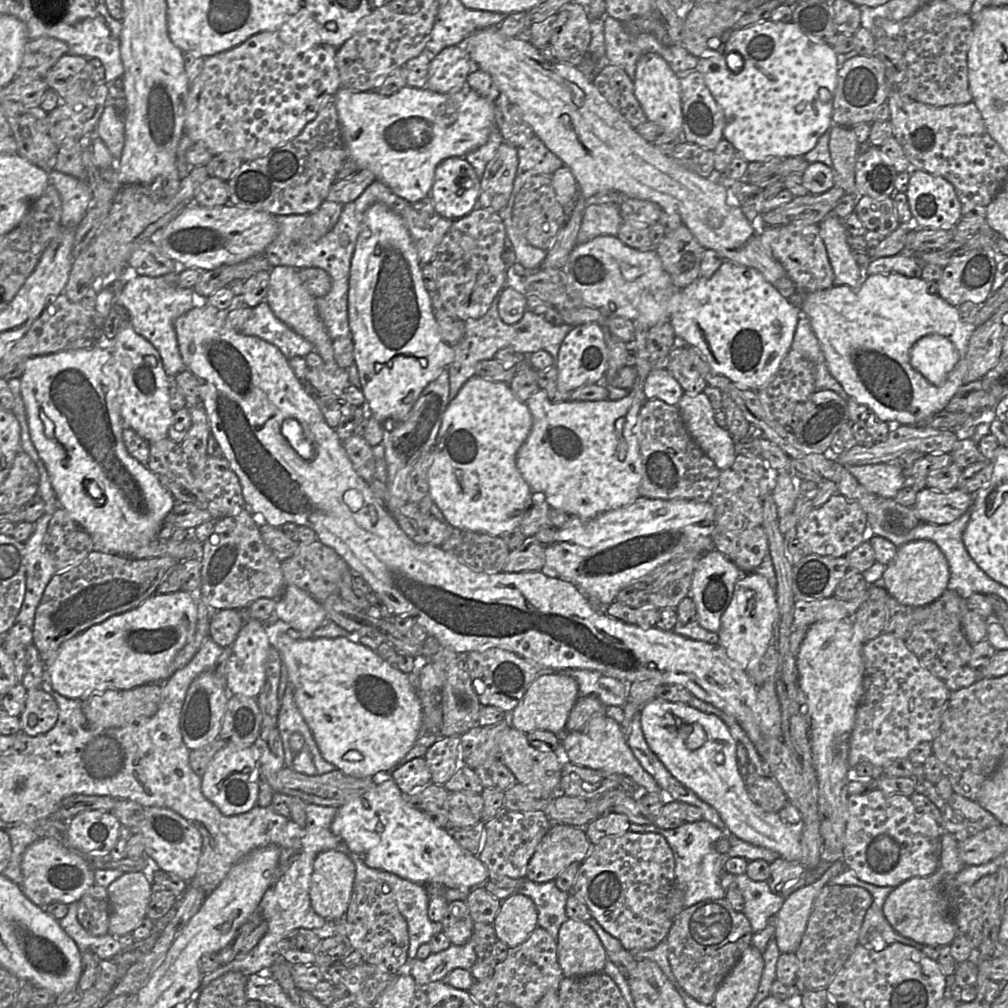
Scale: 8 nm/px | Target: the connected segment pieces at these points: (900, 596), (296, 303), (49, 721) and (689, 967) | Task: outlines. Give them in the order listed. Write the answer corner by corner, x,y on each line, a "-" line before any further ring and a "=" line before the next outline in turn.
918,540
897,548
893,561
887,565
881,584
900,604
919,607
937,600
947,590
950,578
948,562
932,541
=
290,266
272,267
270,284
265,301
269,304
274,315
297,334
312,343
324,362
335,361
333,340
319,317
316,298
313,297
301,281
299,270
=
42,689
27,690
25,707
19,716
20,730
34,737
51,730
58,719
55,699
=
708,899
683,908
674,918
667,936
668,960
681,987
698,1002
713,1005
718,987
735,966
744,950
751,945
753,934
751,924
743,911
734,910
726,899

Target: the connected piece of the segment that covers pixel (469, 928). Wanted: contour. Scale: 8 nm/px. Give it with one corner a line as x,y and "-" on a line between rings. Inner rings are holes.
465,901
450,902
442,924
444,933
453,945
464,945
472,938
474,921

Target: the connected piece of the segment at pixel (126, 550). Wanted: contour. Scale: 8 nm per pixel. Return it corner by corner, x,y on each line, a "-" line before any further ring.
106,341
97,345
75,351
61,351
57,353
34,356
26,360
25,370
20,377
21,395
25,405
27,424
32,443
43,461
49,475
51,486
56,494
58,505
65,509
69,516
85,530
92,540
93,550
101,553
130,556
137,549
146,546
153,539
158,537
165,518
177,503
171,493
160,483
158,477
146,465
141,464
132,457
123,440
124,426
121,418
120,404
117,390
113,380
103,372
103,367
109,361
111,353
107,350

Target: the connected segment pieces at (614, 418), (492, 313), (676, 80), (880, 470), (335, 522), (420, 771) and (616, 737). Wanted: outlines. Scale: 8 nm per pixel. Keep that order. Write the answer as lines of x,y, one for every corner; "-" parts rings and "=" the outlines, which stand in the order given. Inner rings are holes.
633,321
637,342
637,376
627,397
612,401
564,401
553,403
546,391
539,389
526,402
532,417
528,437
517,452
517,467
532,492
545,495
551,508
566,512
570,516
591,519
602,513
625,507
639,495
642,479
642,460
638,438
638,419
642,406
647,401
644,386
649,373
650,354
647,348
649,327
=
500,294
495,297
487,313
479,319
468,319
465,322
465,335
463,339
453,347
455,359
448,367
449,370
449,399
453,400
466,381
475,374
479,362
495,358
498,350
511,347
523,354
533,354
544,350
552,355
555,366
558,359
561,344
573,326
561,324
555,326
547,322
543,316
536,315
526,309
522,319
515,324
504,323
498,312
=
645,53
636,64
634,79
635,96
647,119
664,129
664,133
682,135
683,114
680,78
669,64
656,53
=
897,462
865,465
846,465
847,471
868,491
893,499
905,483
905,476
=
208,303
200,307
194,306
190,311
176,319
174,328
184,367
191,371
199,380
201,406
206,411
210,431
221,449
222,456
229,462
231,469
237,475
241,484
244,502
248,509
254,513
253,515
255,515
258,526
262,523
268,523
274,527
281,527
287,522
292,522
298,526
312,528
317,535
317,540
334,549
354,573
360,574
368,583
371,590
376,593
390,609
393,609
395,615
412,617
414,623
422,625
426,628
429,635
438,639
441,648
450,648
458,653
482,651
488,648
508,650
535,664
540,669
540,673
542,671
580,669
596,671
606,677
615,678
627,683
652,679
659,681
663,685
682,685
688,689
693,696
712,704
726,714
734,717
754,746
763,736
781,738
781,706
776,692
775,679
769,679
762,686
756,686
749,679
747,671
730,660
725,649
719,643
709,644
704,641
688,639
676,634
674,631
662,631
656,626
644,629
636,625
627,624
606,614
599,614
592,609
587,596
581,593
572,583
560,578
552,578
543,574
542,571
520,573
503,571
495,574
477,571
464,564
454,553
443,550
441,546
421,545
411,540
399,527
393,515
385,507
383,501
374,494
369,484
355,472
342,443
343,441
339,439
336,430
327,424
319,407
318,400
308,393
303,383
296,377
289,365
289,360
275,345
261,338
246,336
232,330
226,324
225,312
226,311
216,309
-
293,419
298,421
305,438
313,445
314,453
311,459
305,460
301,458
281,432
283,423
286,420
=
424,757
414,758
390,771
402,793
409,794
431,783
431,773
=
607,715
594,716
581,731
565,732
562,735
561,755
573,764
628,776
646,793
661,793
655,779
643,769
631,751
620,724

